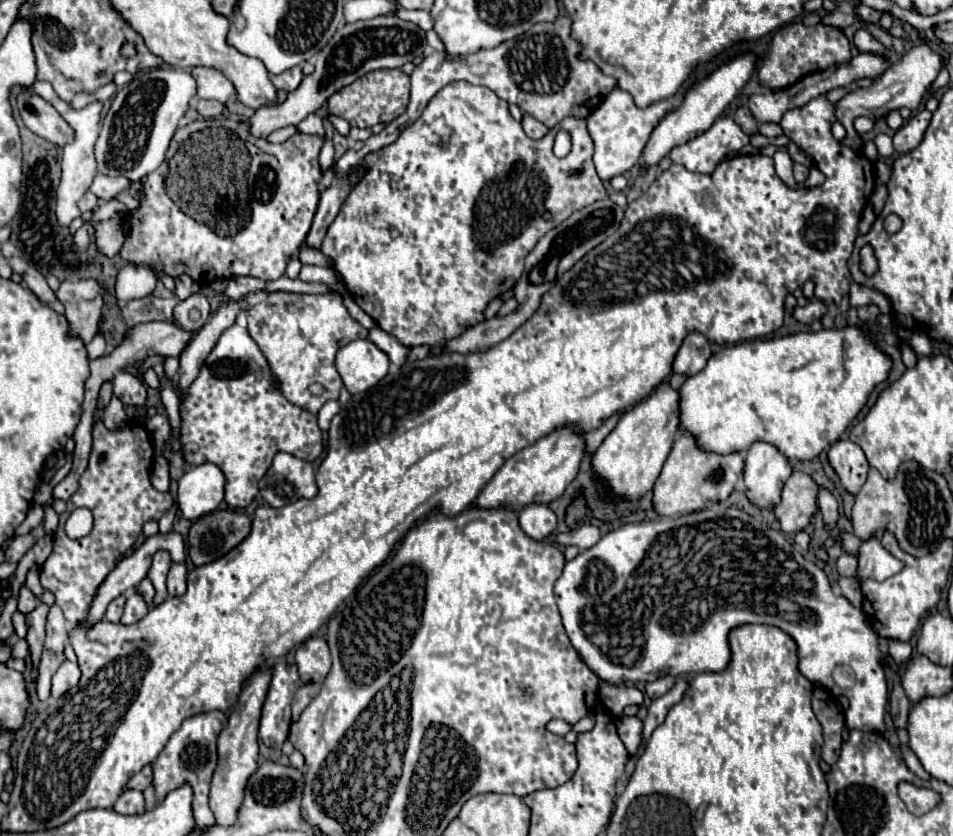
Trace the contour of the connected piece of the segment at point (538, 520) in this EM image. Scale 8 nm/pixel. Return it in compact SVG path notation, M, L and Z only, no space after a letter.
M531 505L519 511L521 529L537 541L545 541L557 527L557 517L547 505Z

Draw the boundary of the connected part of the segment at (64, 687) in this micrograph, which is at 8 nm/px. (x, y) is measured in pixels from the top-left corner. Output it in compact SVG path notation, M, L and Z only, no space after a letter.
M65 661L59 671L55 673L53 677L53 687L51 687L51 697L59 699L61 695L65 695L71 687L75 687L79 683L79 677L81 677L81 671L77 667L77 663L71 663L71 661Z

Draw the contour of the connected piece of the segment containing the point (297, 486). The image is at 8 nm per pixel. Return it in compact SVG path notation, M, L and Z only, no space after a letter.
M277 453L271 469L259 481L259 491L271 507L283 507L303 497L313 499L317 495L315 471L305 459Z

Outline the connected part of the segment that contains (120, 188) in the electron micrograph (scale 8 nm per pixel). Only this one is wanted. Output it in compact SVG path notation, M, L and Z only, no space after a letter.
M97 175L97 181L91 183L91 191L103 199L103 201L109 201L113 199L115 195L123 193L123 191L129 191L129 187L133 185L131 179L127 177L107 177L107 175Z

